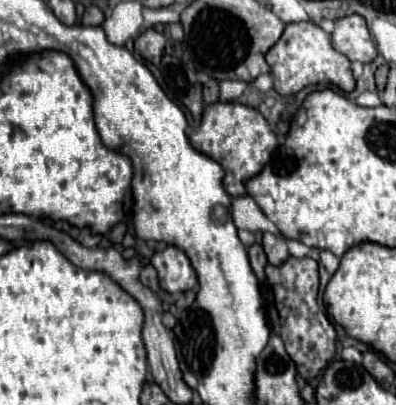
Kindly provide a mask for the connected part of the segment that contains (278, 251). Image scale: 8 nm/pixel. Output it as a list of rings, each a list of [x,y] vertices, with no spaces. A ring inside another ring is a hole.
[[[265,233],[263,235],[263,249],[265,249],[267,259],[269,259],[271,265],[281,265],[289,257],[285,237],[275,235],[275,233]]]

